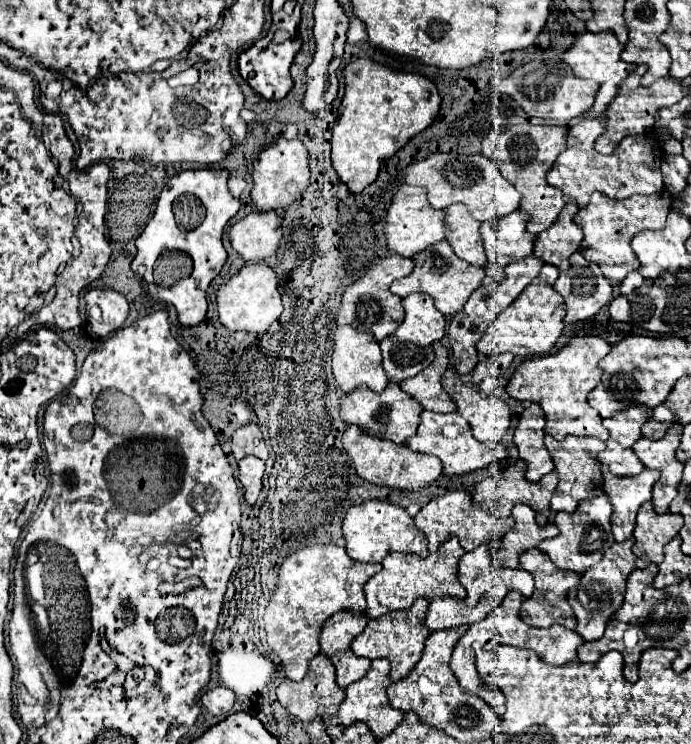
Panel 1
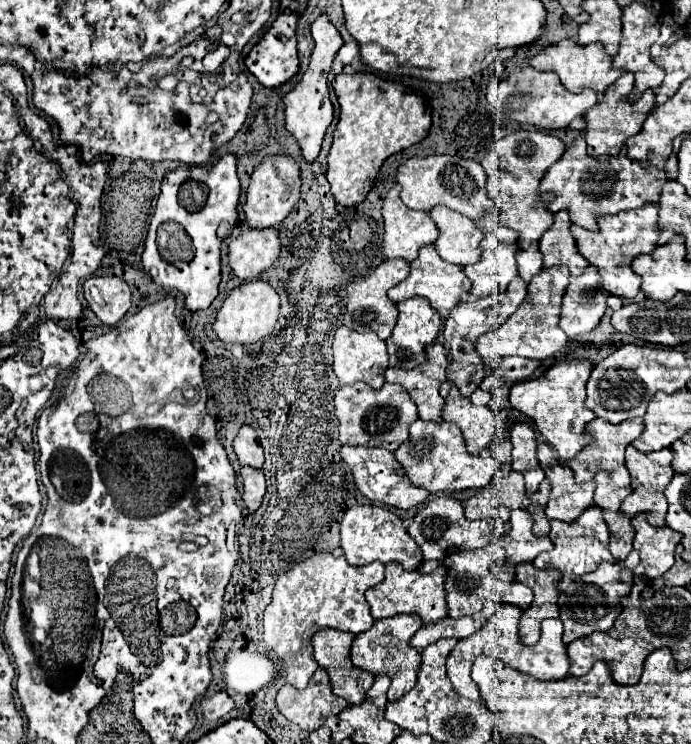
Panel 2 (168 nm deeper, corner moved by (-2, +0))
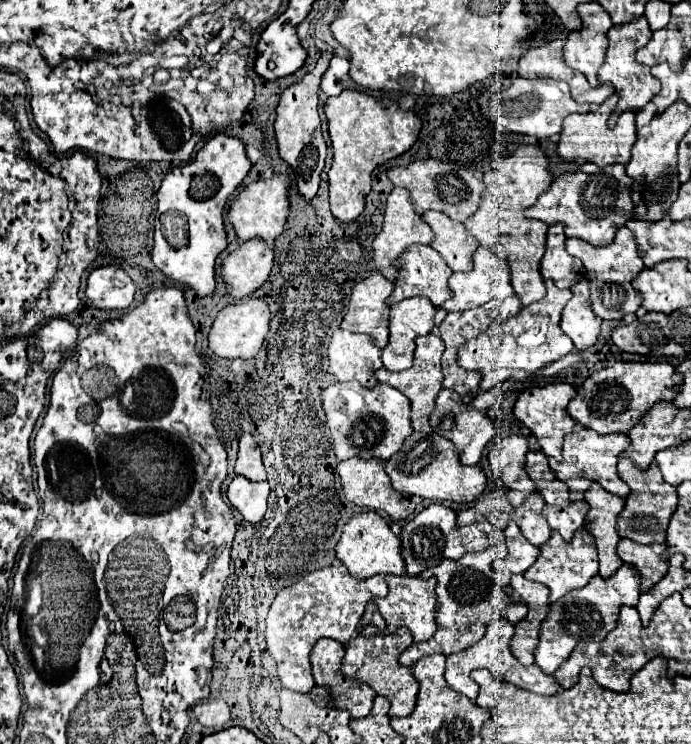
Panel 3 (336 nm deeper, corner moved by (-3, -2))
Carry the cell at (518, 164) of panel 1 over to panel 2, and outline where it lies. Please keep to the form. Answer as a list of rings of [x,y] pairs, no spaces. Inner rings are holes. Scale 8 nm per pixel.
[[[515,131],[503,139],[499,139],[493,149],[483,159],[483,167],[487,171],[487,193],[491,199],[499,197],[499,215],[485,215],[479,221],[475,221],[477,229],[483,229],[483,233],[489,233],[497,227],[511,227],[519,233],[519,255],[517,255],[517,267],[519,277],[529,283],[533,275],[541,271],[543,257],[539,253],[539,237],[553,225],[553,213],[549,213],[545,207],[537,207],[539,199],[539,181],[545,175],[547,167],[555,163],[561,153],[565,151],[565,143],[549,133],[543,131]]]

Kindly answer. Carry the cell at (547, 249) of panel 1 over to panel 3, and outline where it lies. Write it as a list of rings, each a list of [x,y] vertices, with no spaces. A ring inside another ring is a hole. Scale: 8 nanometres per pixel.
[[[552,225],[546,237],[546,253],[540,261],[540,273],[544,279],[552,279],[558,287],[570,289],[580,279],[586,277],[586,269],[582,267],[580,259],[572,257],[564,247],[566,235],[564,225]]]

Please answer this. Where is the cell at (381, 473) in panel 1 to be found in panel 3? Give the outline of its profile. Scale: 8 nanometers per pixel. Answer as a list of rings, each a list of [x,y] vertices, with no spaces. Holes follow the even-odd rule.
[[[352,457],[352,459],[346,459],[346,461],[340,461],[338,463],[338,475],[342,479],[342,487],[346,491],[346,497],[360,505],[360,507],[368,507],[368,509],[374,509],[374,511],[386,511],[392,519],[406,519],[410,517],[416,507],[424,501],[422,497],[418,495],[404,495],[404,493],[398,493],[392,483],[390,483],[390,477],[388,473],[384,471],[384,461],[378,459],[378,457],[370,457],[370,459],[362,459],[362,457]]]

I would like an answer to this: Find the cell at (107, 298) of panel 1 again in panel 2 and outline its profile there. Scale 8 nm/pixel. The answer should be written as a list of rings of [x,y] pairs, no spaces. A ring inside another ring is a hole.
[[[115,275],[89,277],[83,283],[83,289],[92,311],[105,325],[115,325],[131,307],[131,289],[123,279]]]

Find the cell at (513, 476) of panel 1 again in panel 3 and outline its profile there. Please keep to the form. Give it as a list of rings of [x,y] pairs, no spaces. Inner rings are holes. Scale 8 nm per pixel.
[[[486,497],[476,501],[472,507],[458,513],[458,525],[470,525],[474,521],[490,521],[492,525],[504,529],[510,519],[512,505],[506,497]]]

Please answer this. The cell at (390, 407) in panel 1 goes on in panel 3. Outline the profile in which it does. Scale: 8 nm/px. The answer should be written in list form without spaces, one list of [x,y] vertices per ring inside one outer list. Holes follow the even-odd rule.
[[[358,381],[334,383],[322,393],[328,427],[334,439],[334,453],[338,459],[350,457],[380,457],[390,459],[414,431],[410,423],[410,401],[404,393],[390,385],[378,383],[374,389],[362,387]]]

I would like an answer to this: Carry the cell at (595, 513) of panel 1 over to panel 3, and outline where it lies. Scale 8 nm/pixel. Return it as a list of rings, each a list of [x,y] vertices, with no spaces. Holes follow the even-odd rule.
[[[578,529],[570,541],[564,541],[558,531],[552,531],[552,537],[540,547],[540,551],[542,553],[534,561],[534,565],[524,573],[524,577],[550,587],[550,603],[558,601],[572,589],[584,587],[590,577],[598,573],[598,549],[594,543],[594,535],[590,535],[590,531],[586,529]]]

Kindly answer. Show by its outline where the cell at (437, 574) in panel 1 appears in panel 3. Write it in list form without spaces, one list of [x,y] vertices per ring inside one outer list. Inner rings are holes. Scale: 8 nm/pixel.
[[[386,575],[386,583],[390,587],[388,595],[386,597],[374,597],[372,603],[378,607],[380,615],[386,619],[386,629],[382,633],[390,633],[390,631],[396,631],[398,627],[408,627],[414,635],[414,641],[426,641],[430,639],[436,629],[438,629],[438,623],[436,623],[436,593],[434,593],[434,587],[436,587],[436,579],[430,577],[430,579],[420,579],[420,577],[410,577],[410,575]]]

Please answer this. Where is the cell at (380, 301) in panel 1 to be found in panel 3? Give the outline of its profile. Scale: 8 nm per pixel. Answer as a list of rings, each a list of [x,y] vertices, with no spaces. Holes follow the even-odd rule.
[[[374,273],[372,277],[356,283],[340,327],[354,333],[366,333],[374,337],[378,347],[386,347],[390,319],[390,307],[386,305],[386,299],[392,291],[394,283],[386,281],[382,273]]]

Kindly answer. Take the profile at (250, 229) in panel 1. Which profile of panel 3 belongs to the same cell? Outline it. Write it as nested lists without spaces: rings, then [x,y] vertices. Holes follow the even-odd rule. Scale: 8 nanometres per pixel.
[[[248,239],[248,241],[240,243],[238,249],[232,251],[222,263],[222,275],[224,275],[226,285],[230,287],[228,293],[236,299],[248,297],[268,279],[272,267],[274,267],[274,249],[264,239]]]

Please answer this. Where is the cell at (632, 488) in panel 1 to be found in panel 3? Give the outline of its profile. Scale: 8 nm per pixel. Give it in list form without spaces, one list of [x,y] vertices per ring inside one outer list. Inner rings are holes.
[[[592,483],[584,493],[584,499],[590,505],[590,511],[586,515],[586,529],[598,543],[600,575],[610,577],[624,563],[616,553],[616,545],[620,541],[620,535],[616,531],[616,517],[624,509],[624,497],[608,493],[600,487],[600,483]]]

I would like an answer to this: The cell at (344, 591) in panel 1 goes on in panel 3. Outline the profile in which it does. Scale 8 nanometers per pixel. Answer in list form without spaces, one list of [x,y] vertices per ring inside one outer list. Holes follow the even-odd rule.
[[[328,565],[316,569],[296,583],[278,591],[266,617],[266,643],[276,661],[278,677],[286,689],[308,693],[314,687],[312,667],[308,661],[310,649],[320,638],[330,638],[348,643],[360,631],[360,619],[364,615],[370,597],[384,597],[388,583],[382,575],[368,579],[354,579],[344,565]]]

